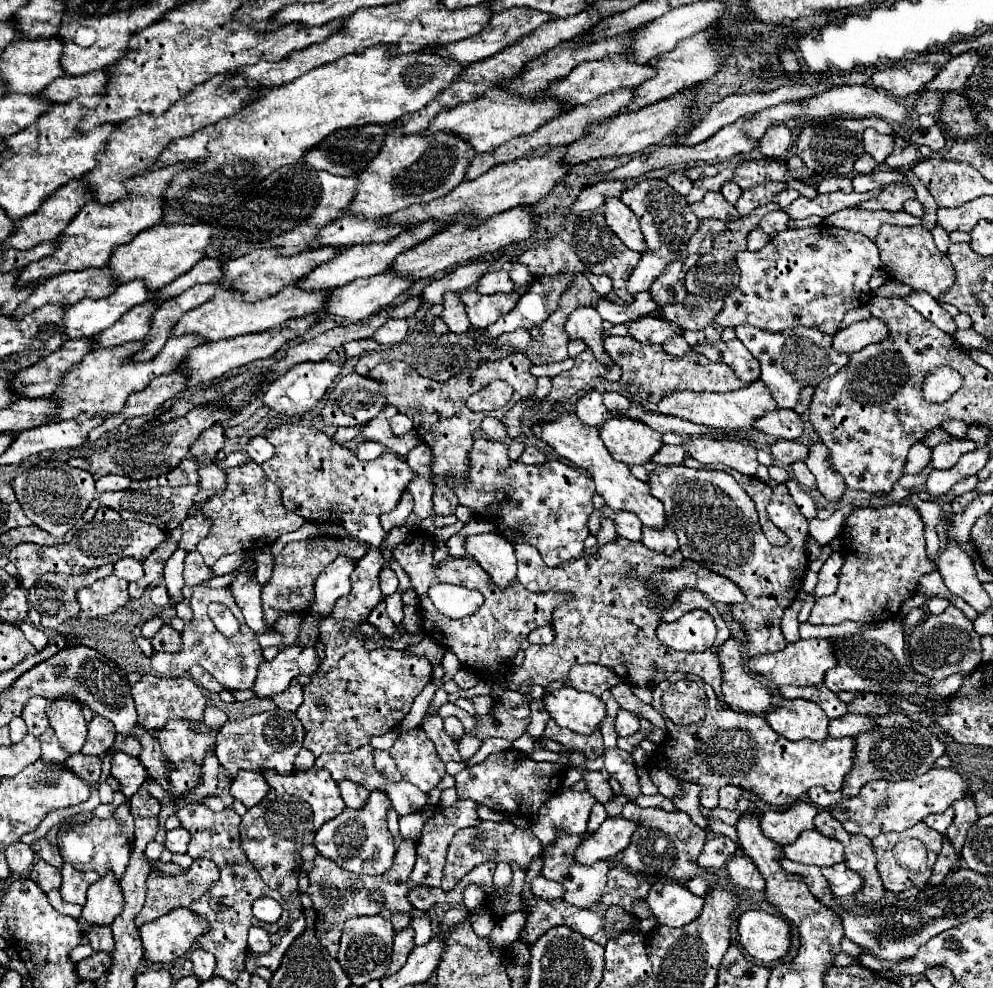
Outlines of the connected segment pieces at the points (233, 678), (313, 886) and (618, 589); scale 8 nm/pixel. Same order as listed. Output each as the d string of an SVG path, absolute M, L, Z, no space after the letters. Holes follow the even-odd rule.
M198 551L196 553L188 553L186 561L184 561L184 581L186 581L186 585L190 585L194 589L192 599L190 599L190 607L194 611L194 619L190 623L186 623L184 629L182 629L182 649L178 653L154 653L152 669L158 675L164 675L164 677L182 677L192 665L200 665L228 691L252 689L252 685L256 681L258 667L264 661L262 647L256 641L256 633L252 629L248 629L248 625L244 625L244 617L240 613L240 607L236 605L236 601L232 601L232 591L226 589L226 587L224 589L204 587L206 579L212 579L210 567L204 565L204 561L202 561ZM212 601L230 607L234 617L240 621L240 631L236 635L224 637L218 629L214 629L214 623L206 615L206 605L210 605Z
M402 839L396 857L394 857L394 865L383 875L356 875L350 871L340 869L338 865L334 865L334 861L328 861L326 857L316 855L314 859L314 869L308 873L310 875L310 887L308 887L308 897L314 903L314 911L316 911L316 921L314 921L314 931L318 941L328 949L328 953L332 957L338 955L338 943L340 943L340 935L342 935L342 927L348 919L358 917L358 915L380 915L384 909L388 911L406 911L412 913L412 929L414 929L414 943L416 945L426 945L432 937L432 925L426 913L420 913L416 909L412 909L412 905L408 903L408 877L410 871L416 863L416 845L410 839Z
M618 537L612 543L606 543L596 555L584 555L580 559L558 565L554 569L548 569L542 563L540 553L532 545L516 543L514 551L518 559L516 579L526 589L534 593L544 593L544 591L572 593L572 599L562 605L556 605L554 609L554 617L552 617L552 627L556 633L554 641L550 645L530 645L526 649L526 657L522 665L514 667L508 675L508 689L516 691L524 681L532 681L546 689L552 681L566 681L572 665L600 663L616 671L616 675L620 675L624 683L648 685L648 687L658 685L660 681L668 679L676 671L694 673L702 677L704 683L712 685L716 695L720 695L722 671L716 661L716 649L730 637L730 631L722 615L718 613L718 609L700 591L686 591L678 595L678 599L664 611L662 617L658 617L654 613L656 595L652 595L646 589L648 577L654 571L660 571L662 567L682 565L684 557L680 549L676 549L672 555L664 555L664 553L650 551L648 547L642 545L642 541L634 543ZM692 609L704 609L714 617L714 623L718 627L718 637L714 641L714 647L706 649L704 653L680 653L662 645L662 641L656 637L658 623L678 621L684 613Z

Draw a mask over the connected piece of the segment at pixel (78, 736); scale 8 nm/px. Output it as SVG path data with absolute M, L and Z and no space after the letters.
M60 697L50 703L48 719L60 745L68 749L72 755L80 753L80 745L84 745L86 737L86 719L82 715L82 705L74 697Z

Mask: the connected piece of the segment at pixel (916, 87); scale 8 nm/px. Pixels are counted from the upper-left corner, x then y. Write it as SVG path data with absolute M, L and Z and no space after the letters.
M910 63L910 65L898 67L898 69L878 71L872 75L870 81L876 89L884 89L886 93L890 93L894 97L906 97L906 95L920 91L936 73L938 73L938 69L934 65Z

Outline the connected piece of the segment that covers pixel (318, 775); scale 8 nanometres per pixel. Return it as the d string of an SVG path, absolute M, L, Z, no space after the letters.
M308 769L290 775L264 773L270 793L260 801L260 805L250 807L240 821L240 847L248 861L256 867L262 881L276 889L290 909L290 921L296 921L302 915L298 875L302 871L300 851L304 845L314 841L316 831L336 815L344 811L344 801L336 781L324 769Z

